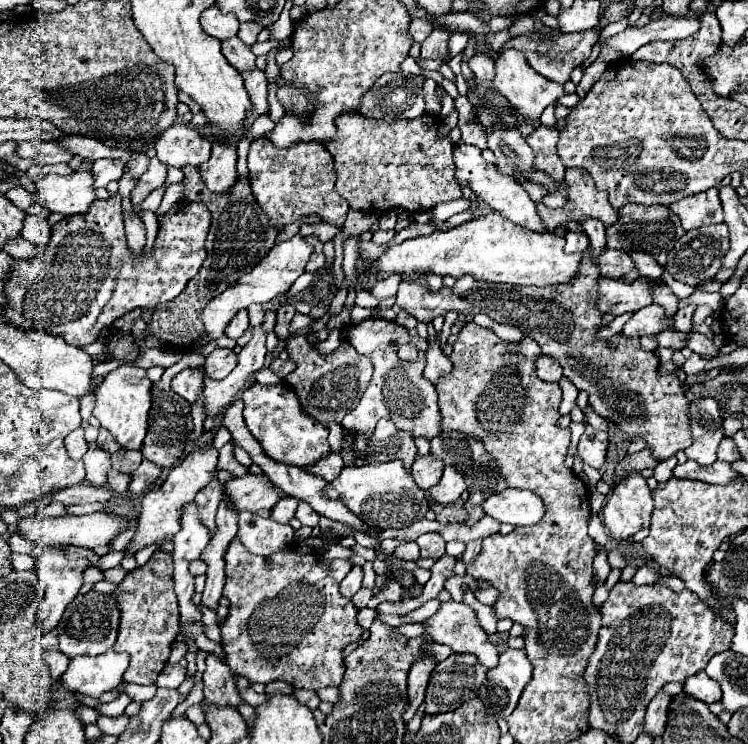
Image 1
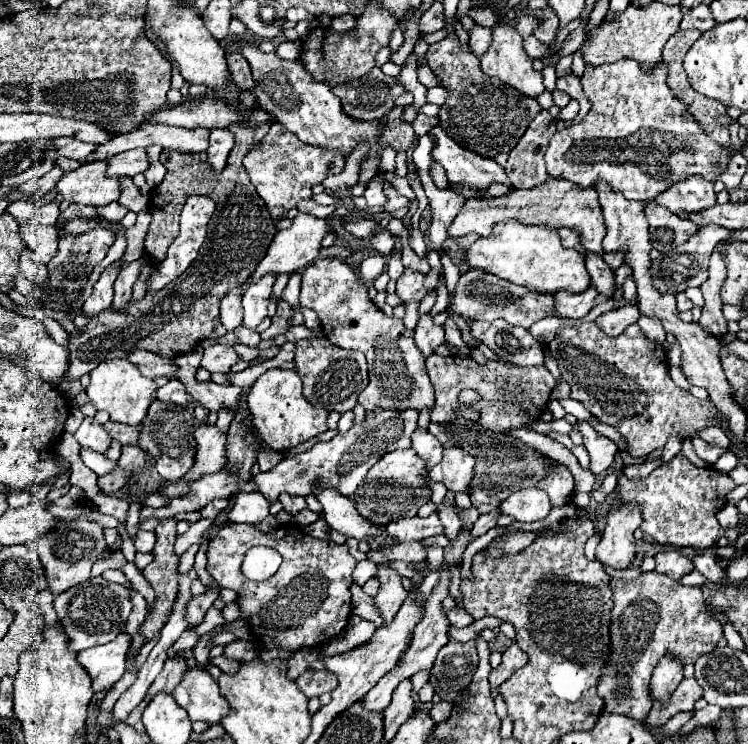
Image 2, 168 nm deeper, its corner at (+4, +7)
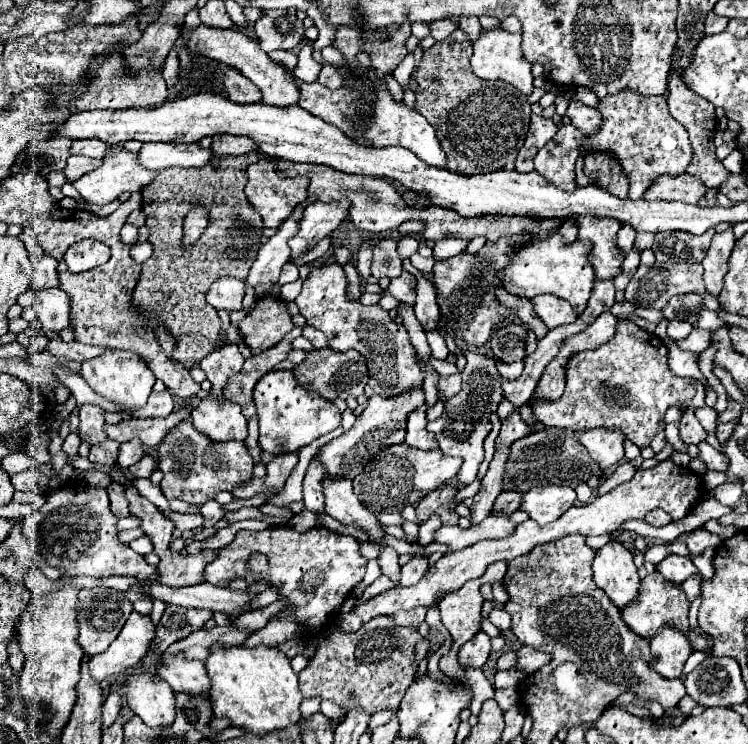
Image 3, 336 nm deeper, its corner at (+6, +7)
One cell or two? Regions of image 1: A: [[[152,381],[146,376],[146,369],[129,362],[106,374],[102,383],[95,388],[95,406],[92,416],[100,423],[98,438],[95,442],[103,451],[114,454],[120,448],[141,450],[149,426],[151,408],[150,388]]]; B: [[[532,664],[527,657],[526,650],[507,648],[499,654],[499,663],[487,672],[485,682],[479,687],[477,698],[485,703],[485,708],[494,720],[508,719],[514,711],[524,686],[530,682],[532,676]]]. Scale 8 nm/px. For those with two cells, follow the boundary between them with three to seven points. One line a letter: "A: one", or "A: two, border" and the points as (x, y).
A: two, border (101, 425), (110, 435), (121, 447)
B: one

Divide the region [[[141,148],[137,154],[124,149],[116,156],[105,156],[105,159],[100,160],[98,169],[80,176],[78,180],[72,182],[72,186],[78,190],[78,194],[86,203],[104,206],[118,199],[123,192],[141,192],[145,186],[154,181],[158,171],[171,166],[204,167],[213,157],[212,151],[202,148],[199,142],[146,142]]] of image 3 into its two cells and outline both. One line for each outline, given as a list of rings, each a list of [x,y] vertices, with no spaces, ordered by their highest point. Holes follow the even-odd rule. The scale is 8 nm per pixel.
[[[146,142],[141,148],[137,153],[137,164],[154,172],[171,166],[204,167],[213,157],[212,151],[202,148],[199,142]]]
[[[124,149],[116,156],[105,156],[105,159],[100,160],[98,169],[80,176],[78,180],[72,182],[72,186],[78,190],[78,194],[86,203],[104,206],[118,199],[123,192],[141,192],[145,186],[154,181],[157,174],[158,172],[140,167],[140,164],[137,164],[137,154]]]

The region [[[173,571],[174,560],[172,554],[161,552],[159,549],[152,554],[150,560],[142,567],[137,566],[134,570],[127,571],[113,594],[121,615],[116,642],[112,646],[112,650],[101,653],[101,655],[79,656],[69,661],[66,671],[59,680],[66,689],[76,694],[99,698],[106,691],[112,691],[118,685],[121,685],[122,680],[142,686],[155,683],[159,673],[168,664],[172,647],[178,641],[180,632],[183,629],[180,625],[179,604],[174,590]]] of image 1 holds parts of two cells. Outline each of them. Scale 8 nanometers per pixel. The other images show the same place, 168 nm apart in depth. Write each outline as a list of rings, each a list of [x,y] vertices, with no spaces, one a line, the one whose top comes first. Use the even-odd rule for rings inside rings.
[[[157,549],[142,567],[127,571],[113,594],[121,615],[112,650],[128,653],[129,666],[122,678],[130,684],[143,686],[155,683],[159,673],[168,664],[172,647],[180,637],[183,627],[180,625],[173,571],[172,554]]]
[[[114,650],[101,655],[79,656],[69,661],[59,682],[76,694],[99,698],[121,685],[128,663],[128,653]]]

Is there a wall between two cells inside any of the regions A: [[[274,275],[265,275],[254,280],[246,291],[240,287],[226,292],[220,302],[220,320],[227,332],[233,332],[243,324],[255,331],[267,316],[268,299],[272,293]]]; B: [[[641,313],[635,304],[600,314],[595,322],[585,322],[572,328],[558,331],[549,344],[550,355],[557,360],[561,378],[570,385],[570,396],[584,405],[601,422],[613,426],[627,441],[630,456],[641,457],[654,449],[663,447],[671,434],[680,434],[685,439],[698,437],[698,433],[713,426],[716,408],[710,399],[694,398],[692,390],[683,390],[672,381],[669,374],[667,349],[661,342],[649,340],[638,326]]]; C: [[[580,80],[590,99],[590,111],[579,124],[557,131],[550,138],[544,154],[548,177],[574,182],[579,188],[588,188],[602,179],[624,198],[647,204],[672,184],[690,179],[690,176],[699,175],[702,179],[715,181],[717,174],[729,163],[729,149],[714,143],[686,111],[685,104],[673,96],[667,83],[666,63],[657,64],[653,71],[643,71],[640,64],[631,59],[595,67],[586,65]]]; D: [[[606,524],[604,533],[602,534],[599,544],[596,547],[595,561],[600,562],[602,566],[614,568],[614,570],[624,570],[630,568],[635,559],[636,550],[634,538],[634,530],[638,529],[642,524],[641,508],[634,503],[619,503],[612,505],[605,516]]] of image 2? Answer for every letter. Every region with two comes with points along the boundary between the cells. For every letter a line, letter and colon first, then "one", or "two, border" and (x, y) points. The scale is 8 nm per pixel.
A: two, border (243, 291), (241, 296), (243, 323)
B: two, border (595, 322), (602, 331), (610, 336), (621, 334), (631, 324), (636, 323)
C: one
D: one

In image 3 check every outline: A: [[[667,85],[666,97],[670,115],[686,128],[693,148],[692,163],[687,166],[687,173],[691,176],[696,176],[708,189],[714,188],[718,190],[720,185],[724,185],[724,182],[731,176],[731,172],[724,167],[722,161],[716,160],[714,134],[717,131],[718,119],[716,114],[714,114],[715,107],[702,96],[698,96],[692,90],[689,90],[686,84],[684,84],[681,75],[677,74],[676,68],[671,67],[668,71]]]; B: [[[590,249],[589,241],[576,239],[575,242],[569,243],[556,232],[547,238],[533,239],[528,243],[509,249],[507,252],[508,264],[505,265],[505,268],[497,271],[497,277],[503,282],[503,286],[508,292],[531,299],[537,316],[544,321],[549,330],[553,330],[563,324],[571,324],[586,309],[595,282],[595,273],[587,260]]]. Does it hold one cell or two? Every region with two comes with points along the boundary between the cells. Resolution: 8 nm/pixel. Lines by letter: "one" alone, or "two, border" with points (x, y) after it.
A: one
B: two, border (531, 299), (534, 295), (540, 293), (552, 293), (562, 297), (578, 314)

